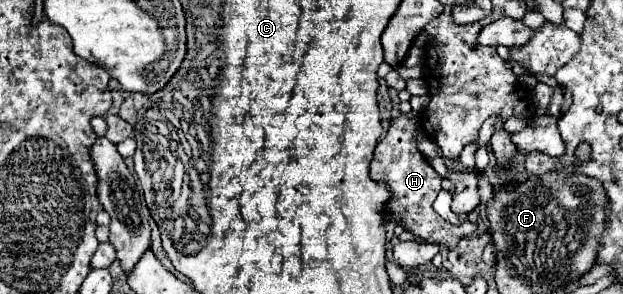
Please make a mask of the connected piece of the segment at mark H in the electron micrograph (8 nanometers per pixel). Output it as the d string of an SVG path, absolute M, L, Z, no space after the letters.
M416 112L398 114L392 118L388 134L378 142L374 150L374 160L370 164L370 174L376 182L386 182L392 188L392 202L388 204L388 218L396 218L404 224L406 230L416 234L426 242L436 242L446 250L454 250L462 238L474 236L476 224L470 220L460 222L458 226L440 218L432 204L440 192L440 174L430 166L430 162L418 152L414 132L420 128L420 116Z

